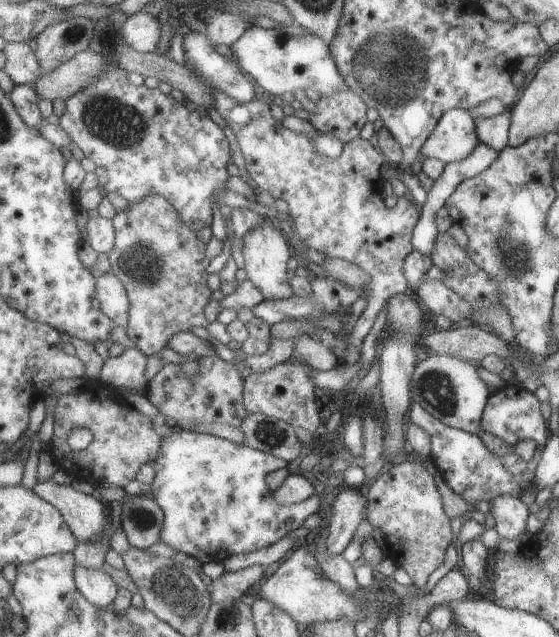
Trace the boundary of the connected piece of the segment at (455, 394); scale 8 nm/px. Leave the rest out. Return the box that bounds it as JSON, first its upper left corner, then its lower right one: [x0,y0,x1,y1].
[410,355,488,435]

